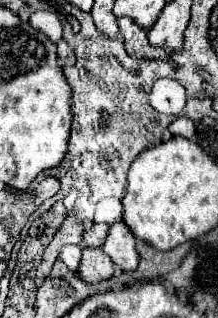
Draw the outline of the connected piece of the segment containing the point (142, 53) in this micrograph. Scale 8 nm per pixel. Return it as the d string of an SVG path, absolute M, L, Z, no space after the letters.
M120 17L120 33L126 45L126 51L130 57L134 59L168 59L168 51L166 49L158 49L152 47L148 43L146 31L142 27L138 27L134 21L130 21L128 17Z

